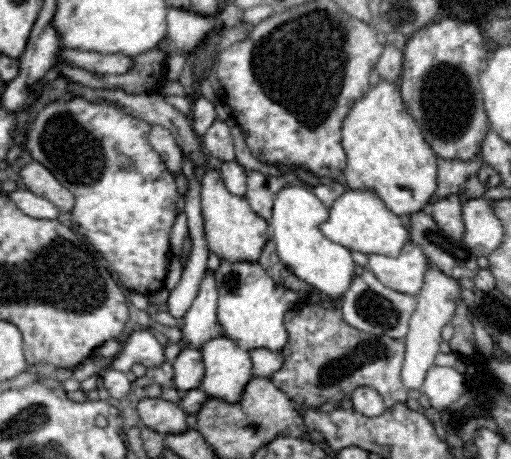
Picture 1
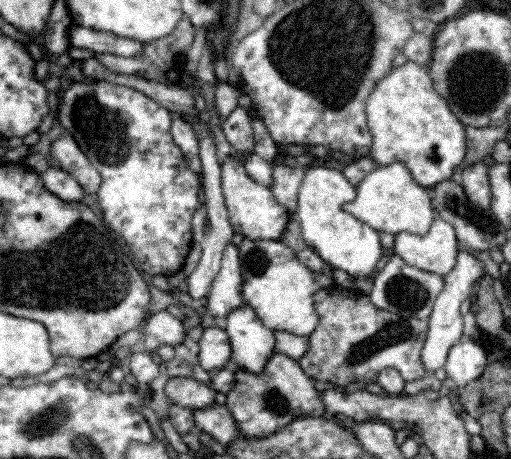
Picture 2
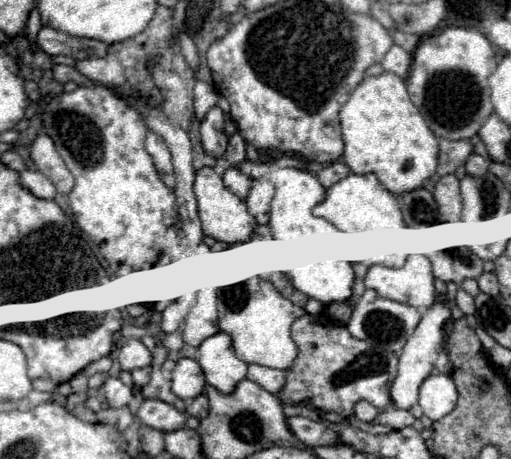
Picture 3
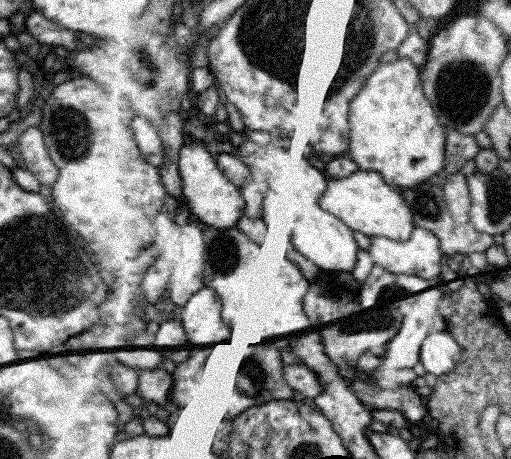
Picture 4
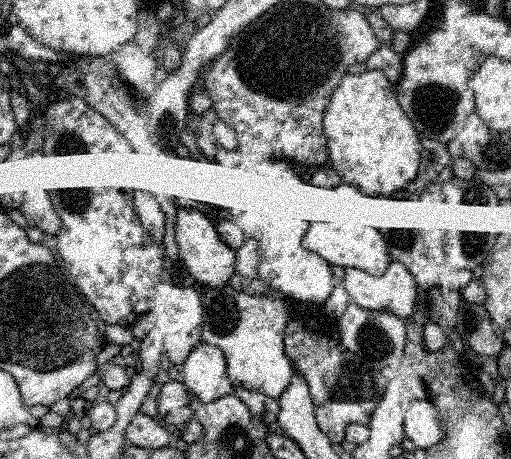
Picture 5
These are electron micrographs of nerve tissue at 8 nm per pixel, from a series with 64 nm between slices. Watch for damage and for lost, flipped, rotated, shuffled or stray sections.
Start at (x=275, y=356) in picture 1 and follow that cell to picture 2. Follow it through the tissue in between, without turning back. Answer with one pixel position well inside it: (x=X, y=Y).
(x=294, y=346)

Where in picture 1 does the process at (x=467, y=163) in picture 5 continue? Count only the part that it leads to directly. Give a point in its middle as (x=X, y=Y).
(x=474, y=190)

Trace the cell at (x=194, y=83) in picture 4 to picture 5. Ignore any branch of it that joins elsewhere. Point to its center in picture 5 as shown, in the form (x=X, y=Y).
(x=199, y=102)

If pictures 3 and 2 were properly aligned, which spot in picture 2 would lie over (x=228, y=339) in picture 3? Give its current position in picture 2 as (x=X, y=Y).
(x=252, y=306)

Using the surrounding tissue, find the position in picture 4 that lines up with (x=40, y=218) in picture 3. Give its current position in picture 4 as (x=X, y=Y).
(x=25, y=212)

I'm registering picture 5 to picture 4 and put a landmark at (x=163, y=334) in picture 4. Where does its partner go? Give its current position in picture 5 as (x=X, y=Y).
(x=167, y=394)

